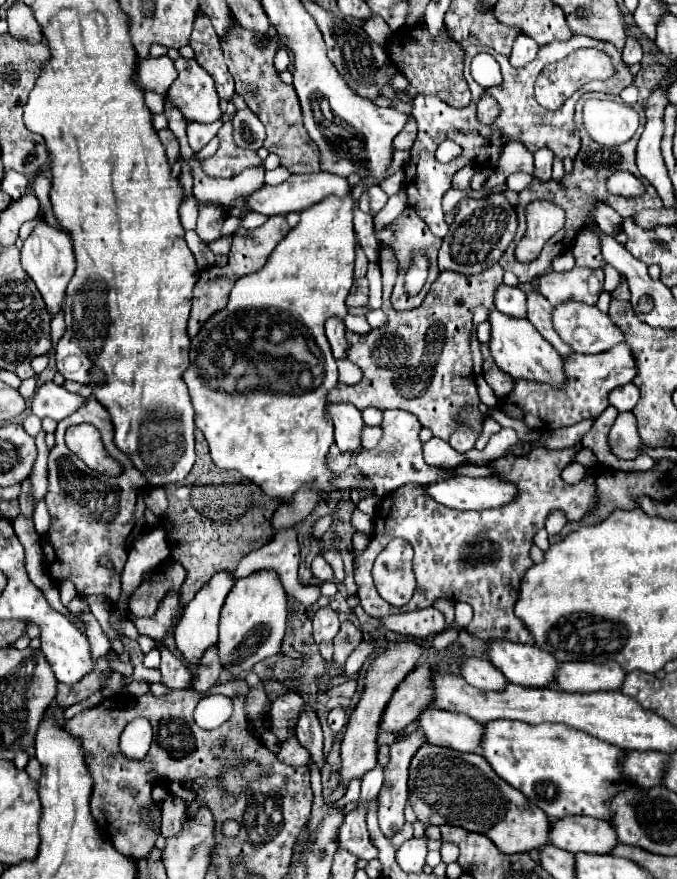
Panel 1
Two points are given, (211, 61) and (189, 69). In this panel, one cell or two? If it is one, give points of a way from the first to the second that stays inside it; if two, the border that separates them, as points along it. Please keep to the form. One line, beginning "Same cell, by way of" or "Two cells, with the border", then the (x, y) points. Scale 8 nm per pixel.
Two cells, with the border (194, 58), (212, 76), (212, 79), (214, 79), (216, 91), (218, 92), (219, 98), (221, 100)

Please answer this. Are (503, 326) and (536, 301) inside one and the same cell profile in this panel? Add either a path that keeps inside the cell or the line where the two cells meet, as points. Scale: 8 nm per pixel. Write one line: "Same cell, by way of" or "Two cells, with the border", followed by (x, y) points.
Two cells, with the border (527, 318), (540, 332), (540, 335), (564, 359)

